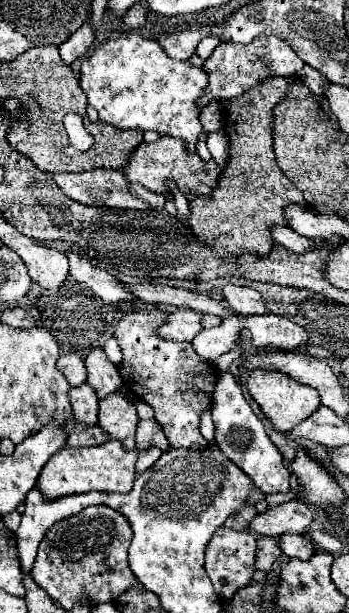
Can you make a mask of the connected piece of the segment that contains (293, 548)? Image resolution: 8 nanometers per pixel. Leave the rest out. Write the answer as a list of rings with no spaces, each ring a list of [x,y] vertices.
[[[281,535],[279,539],[279,547],[283,551],[283,555],[287,557],[295,557],[295,559],[309,559],[315,553],[315,547],[309,539],[305,539],[303,535]]]

